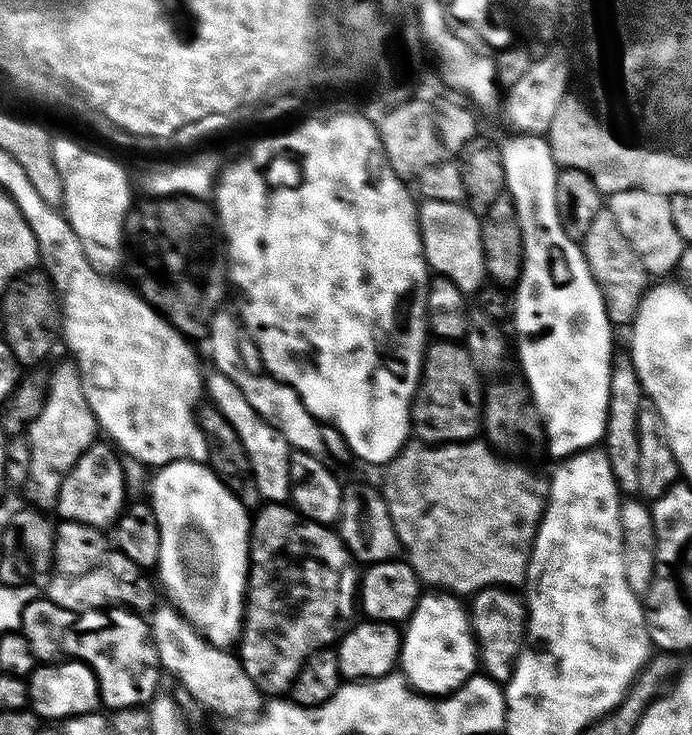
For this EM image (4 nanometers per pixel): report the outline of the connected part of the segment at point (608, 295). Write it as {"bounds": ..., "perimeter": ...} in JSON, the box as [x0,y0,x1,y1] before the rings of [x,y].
{"bounds":[582,210,650,326],"perimeter":[[[606,210],[599,212],[594,217],[594,222],[590,222],[590,230],[586,230],[582,247],[586,266],[596,279],[596,285],[604,299],[608,321],[613,326],[631,325],[640,311],[644,293],[650,287],[650,277],[646,266],[642,266],[642,258],[638,258],[634,246],[630,246],[622,230],[618,230],[618,222],[614,222],[614,218]]]}

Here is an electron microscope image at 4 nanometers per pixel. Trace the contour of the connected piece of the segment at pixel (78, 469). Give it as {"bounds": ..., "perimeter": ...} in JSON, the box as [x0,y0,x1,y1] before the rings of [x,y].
{"bounds":[54,442,125,530],"perimeter":[[[97,442],[86,449],[82,458],[68,473],[58,490],[54,511],[60,520],[82,522],[101,530],[107,524],[115,525],[125,511],[124,504],[124,468],[120,465],[121,457],[117,449],[108,442]]]}

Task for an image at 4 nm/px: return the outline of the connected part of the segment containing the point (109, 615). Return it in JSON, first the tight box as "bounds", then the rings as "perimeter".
{"bounds":[22,598,162,710],"perimeter":[[[46,598],[32,600],[22,610],[22,635],[37,661],[71,658],[91,668],[96,675],[99,699],[108,710],[138,708],[157,695],[162,667],[152,640],[149,621],[141,613],[119,606],[88,612],[66,610]]]}

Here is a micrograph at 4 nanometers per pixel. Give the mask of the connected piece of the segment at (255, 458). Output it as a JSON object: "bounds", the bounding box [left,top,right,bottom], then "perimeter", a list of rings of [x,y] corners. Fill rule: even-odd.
{"bounds":[206,370,290,502],"perimeter":[[[219,370],[213,371],[213,376],[209,375],[206,380],[206,396],[215,407],[220,409],[220,413],[234,426],[246,454],[250,458],[250,466],[254,478],[258,482],[258,490],[261,497],[268,502],[284,502],[290,496],[290,445],[284,439],[284,435],[277,430],[276,425],[268,420],[264,420],[246,402],[246,394],[230,378],[226,378]]]}

